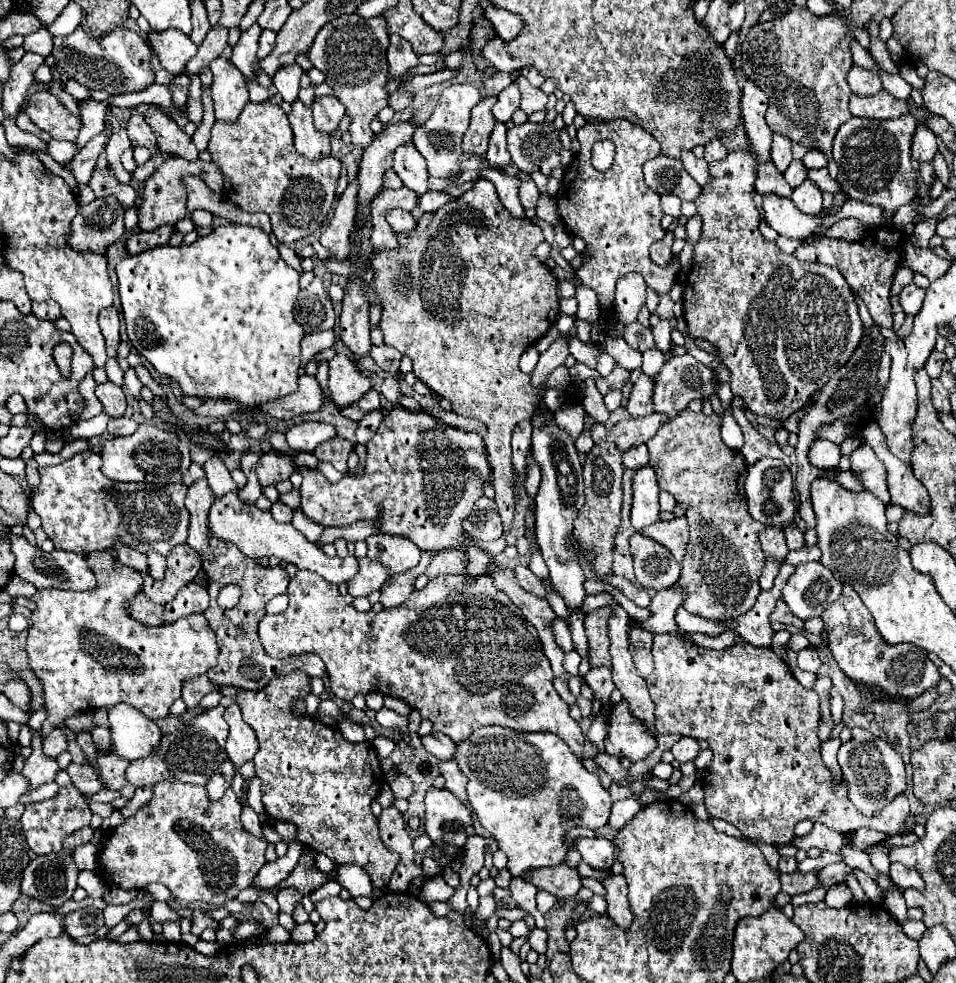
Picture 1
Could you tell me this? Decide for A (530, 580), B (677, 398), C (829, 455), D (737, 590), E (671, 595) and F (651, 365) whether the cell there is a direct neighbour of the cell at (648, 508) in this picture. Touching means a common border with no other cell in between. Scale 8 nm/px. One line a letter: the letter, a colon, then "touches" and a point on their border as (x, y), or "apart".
A: apart
B: apart
C: apart
D: touches (656, 477)
E: apart
F: apart

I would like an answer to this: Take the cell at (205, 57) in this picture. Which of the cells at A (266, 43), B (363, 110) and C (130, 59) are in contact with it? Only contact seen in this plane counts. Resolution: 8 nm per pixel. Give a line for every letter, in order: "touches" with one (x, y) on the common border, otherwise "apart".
A: apart
B: apart
C: apart

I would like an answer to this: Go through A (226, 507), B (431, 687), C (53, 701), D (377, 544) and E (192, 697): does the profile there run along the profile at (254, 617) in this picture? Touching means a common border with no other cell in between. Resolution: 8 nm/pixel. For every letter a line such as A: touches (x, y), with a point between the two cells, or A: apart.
A: touches (235, 544)
B: touches (286, 656)
C: touches (215, 640)
D: apart
E: touches (212, 681)

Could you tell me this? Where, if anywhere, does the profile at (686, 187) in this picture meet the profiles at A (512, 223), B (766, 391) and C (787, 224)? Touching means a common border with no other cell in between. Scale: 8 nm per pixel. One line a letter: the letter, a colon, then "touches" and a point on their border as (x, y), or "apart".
A: apart
B: touches (698, 194)
C: apart

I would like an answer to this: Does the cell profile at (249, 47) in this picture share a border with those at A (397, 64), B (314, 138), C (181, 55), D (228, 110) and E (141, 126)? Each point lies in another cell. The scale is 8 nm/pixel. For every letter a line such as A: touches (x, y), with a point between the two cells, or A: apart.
A: apart
B: apart
C: apart
D: touches (238, 68)
E: apart

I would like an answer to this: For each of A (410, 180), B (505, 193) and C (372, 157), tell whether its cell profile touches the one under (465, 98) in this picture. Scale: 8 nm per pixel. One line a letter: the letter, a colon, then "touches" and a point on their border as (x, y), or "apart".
A: touches (422, 157)
B: touches (482, 168)
C: touches (413, 133)

